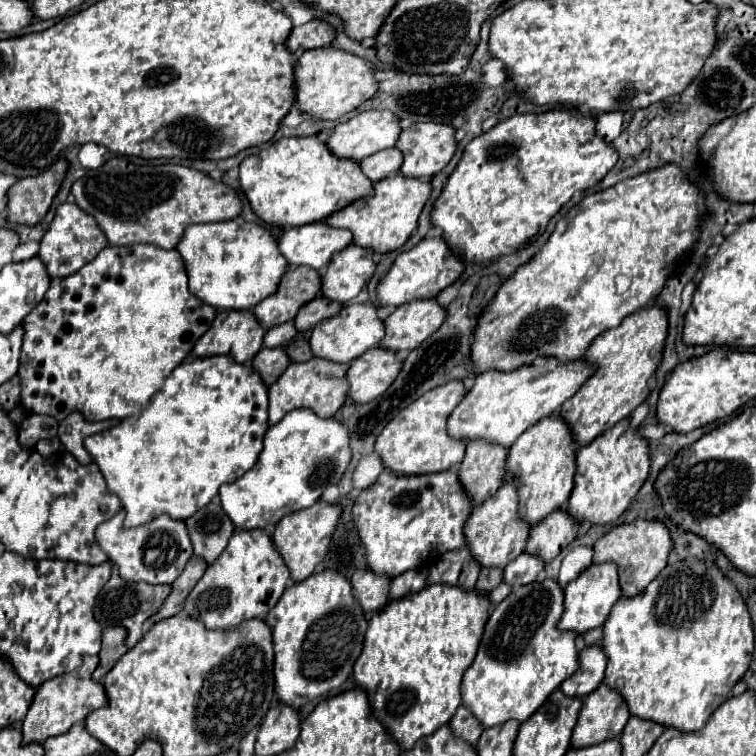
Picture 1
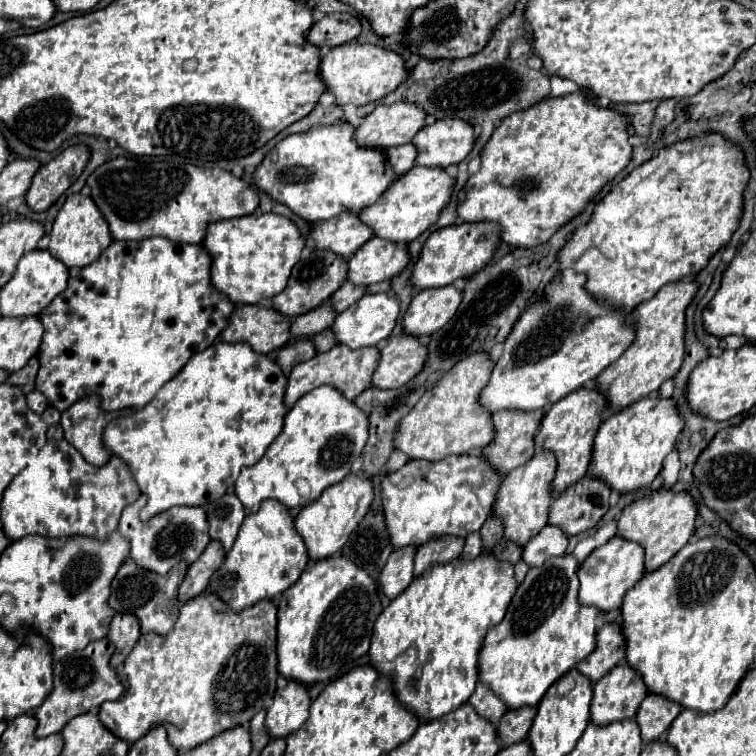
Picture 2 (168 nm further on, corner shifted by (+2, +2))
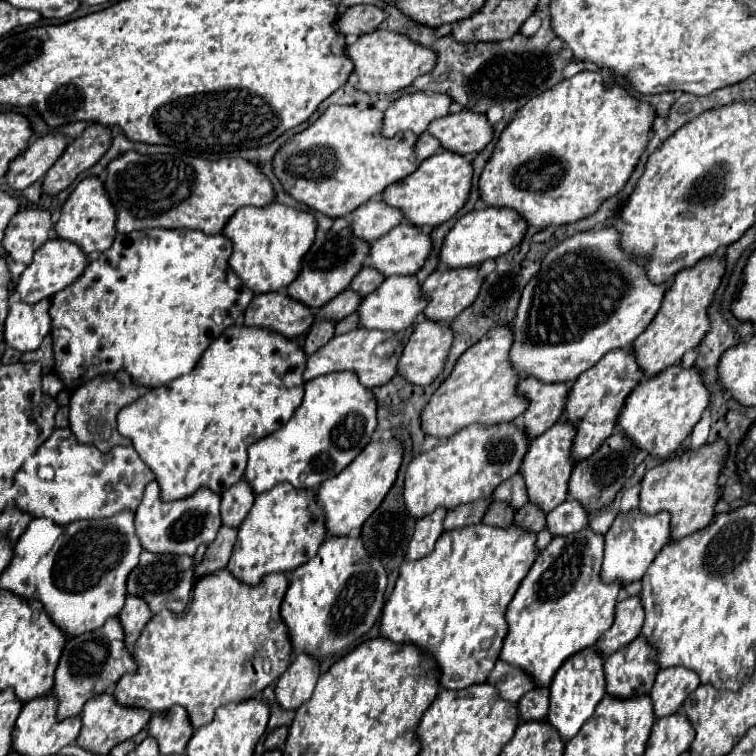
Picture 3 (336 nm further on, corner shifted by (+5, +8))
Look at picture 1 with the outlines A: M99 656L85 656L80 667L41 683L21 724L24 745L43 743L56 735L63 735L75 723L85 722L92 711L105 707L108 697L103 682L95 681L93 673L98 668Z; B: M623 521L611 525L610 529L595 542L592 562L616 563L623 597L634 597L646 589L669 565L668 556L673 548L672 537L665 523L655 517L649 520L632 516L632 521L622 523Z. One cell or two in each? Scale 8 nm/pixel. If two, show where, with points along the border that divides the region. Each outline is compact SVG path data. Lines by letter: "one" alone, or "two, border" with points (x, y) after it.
A: one
B: one

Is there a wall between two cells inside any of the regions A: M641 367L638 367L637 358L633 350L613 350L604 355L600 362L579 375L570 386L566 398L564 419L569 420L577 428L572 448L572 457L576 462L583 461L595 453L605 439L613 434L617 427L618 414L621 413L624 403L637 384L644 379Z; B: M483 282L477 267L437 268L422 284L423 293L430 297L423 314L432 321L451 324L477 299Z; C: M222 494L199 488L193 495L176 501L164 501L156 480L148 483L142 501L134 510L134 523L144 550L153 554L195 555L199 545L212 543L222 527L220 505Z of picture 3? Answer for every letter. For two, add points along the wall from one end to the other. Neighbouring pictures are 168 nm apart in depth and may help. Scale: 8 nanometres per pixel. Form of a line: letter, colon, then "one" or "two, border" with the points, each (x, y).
A: one
B: one
C: one

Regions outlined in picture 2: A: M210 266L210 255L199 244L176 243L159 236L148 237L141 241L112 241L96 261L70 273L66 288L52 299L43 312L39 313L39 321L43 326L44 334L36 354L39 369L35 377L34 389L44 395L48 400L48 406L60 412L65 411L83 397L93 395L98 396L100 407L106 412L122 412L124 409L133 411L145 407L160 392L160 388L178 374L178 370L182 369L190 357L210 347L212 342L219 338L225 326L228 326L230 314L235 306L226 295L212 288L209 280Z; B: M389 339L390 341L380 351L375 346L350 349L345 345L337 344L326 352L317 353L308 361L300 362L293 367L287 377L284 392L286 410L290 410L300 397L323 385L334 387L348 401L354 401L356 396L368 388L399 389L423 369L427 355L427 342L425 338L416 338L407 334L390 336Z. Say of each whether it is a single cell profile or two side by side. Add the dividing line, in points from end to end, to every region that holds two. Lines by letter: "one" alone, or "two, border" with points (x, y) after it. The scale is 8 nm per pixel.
A: one
B: two, border (379, 351), (375, 368), (370, 377), (371, 387)

